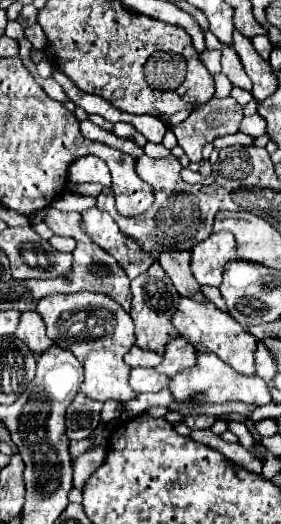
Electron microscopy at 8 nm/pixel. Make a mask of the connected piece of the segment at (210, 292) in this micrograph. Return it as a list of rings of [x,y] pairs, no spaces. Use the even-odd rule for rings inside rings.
[[[201,286],[200,291],[204,297],[206,297],[206,299],[212,301],[220,310],[227,312],[225,301],[222,299],[222,296],[217,287]]]

